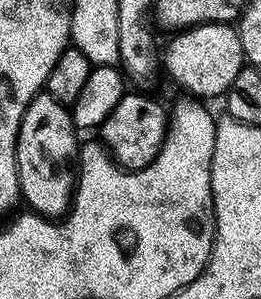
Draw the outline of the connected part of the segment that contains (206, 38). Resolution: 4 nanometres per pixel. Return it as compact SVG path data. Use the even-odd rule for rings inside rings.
M210 22L207 26L194 26L173 33L168 47L162 50L162 70L168 73L189 95L200 100L219 99L227 94L234 76L245 66L244 49L237 27L222 22Z

